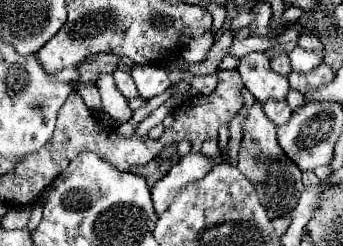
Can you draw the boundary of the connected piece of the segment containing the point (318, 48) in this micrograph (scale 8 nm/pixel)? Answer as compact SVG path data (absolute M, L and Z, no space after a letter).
M300 35L300 39L298 39L298 45L300 45L302 49L316 51L316 53L322 53L322 51L324 51L324 45L322 45L322 41L320 41L318 37L314 37L314 35Z

